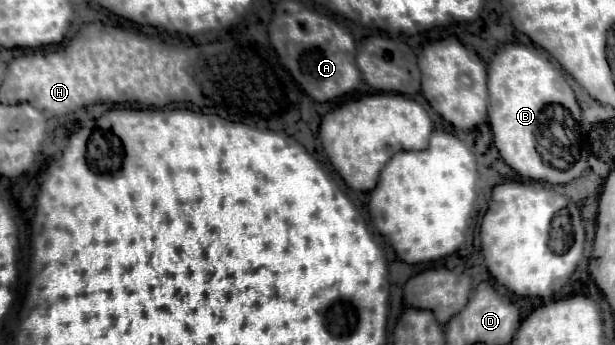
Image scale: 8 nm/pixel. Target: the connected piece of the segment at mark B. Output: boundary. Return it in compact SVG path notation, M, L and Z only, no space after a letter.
M519 43L505 45L489 63L489 125L493 131L495 147L499 149L501 159L515 169L521 177L533 181L547 181L551 185L567 185L573 179L585 175L583 163L583 147L579 127L575 129L575 121L581 121L581 109L575 101L575 93L565 81L563 73L555 69L555 65L543 57L539 49L525 47Z

